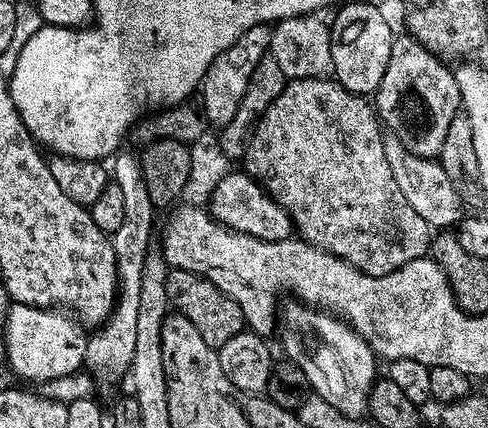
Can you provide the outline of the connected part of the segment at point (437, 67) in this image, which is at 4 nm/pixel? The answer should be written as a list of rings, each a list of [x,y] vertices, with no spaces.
[[[401,32],[393,37],[390,64],[386,64],[386,76],[376,89],[374,109],[387,133],[418,157],[435,159],[439,155],[450,120],[462,106],[455,73],[447,68],[411,34]]]

